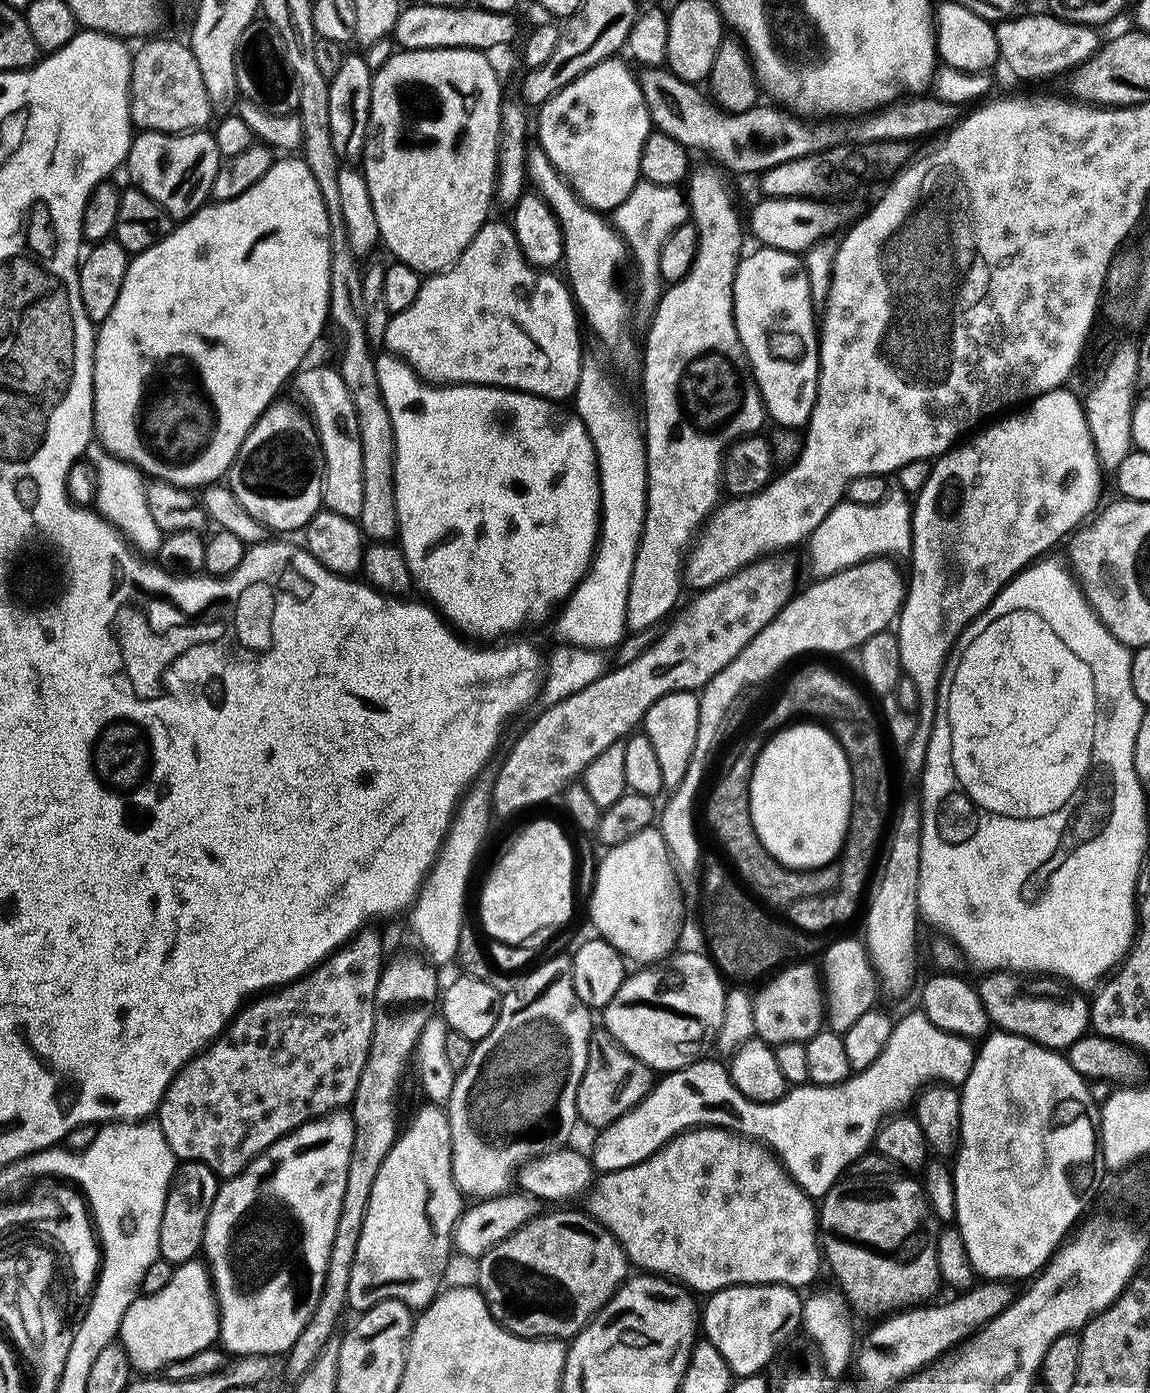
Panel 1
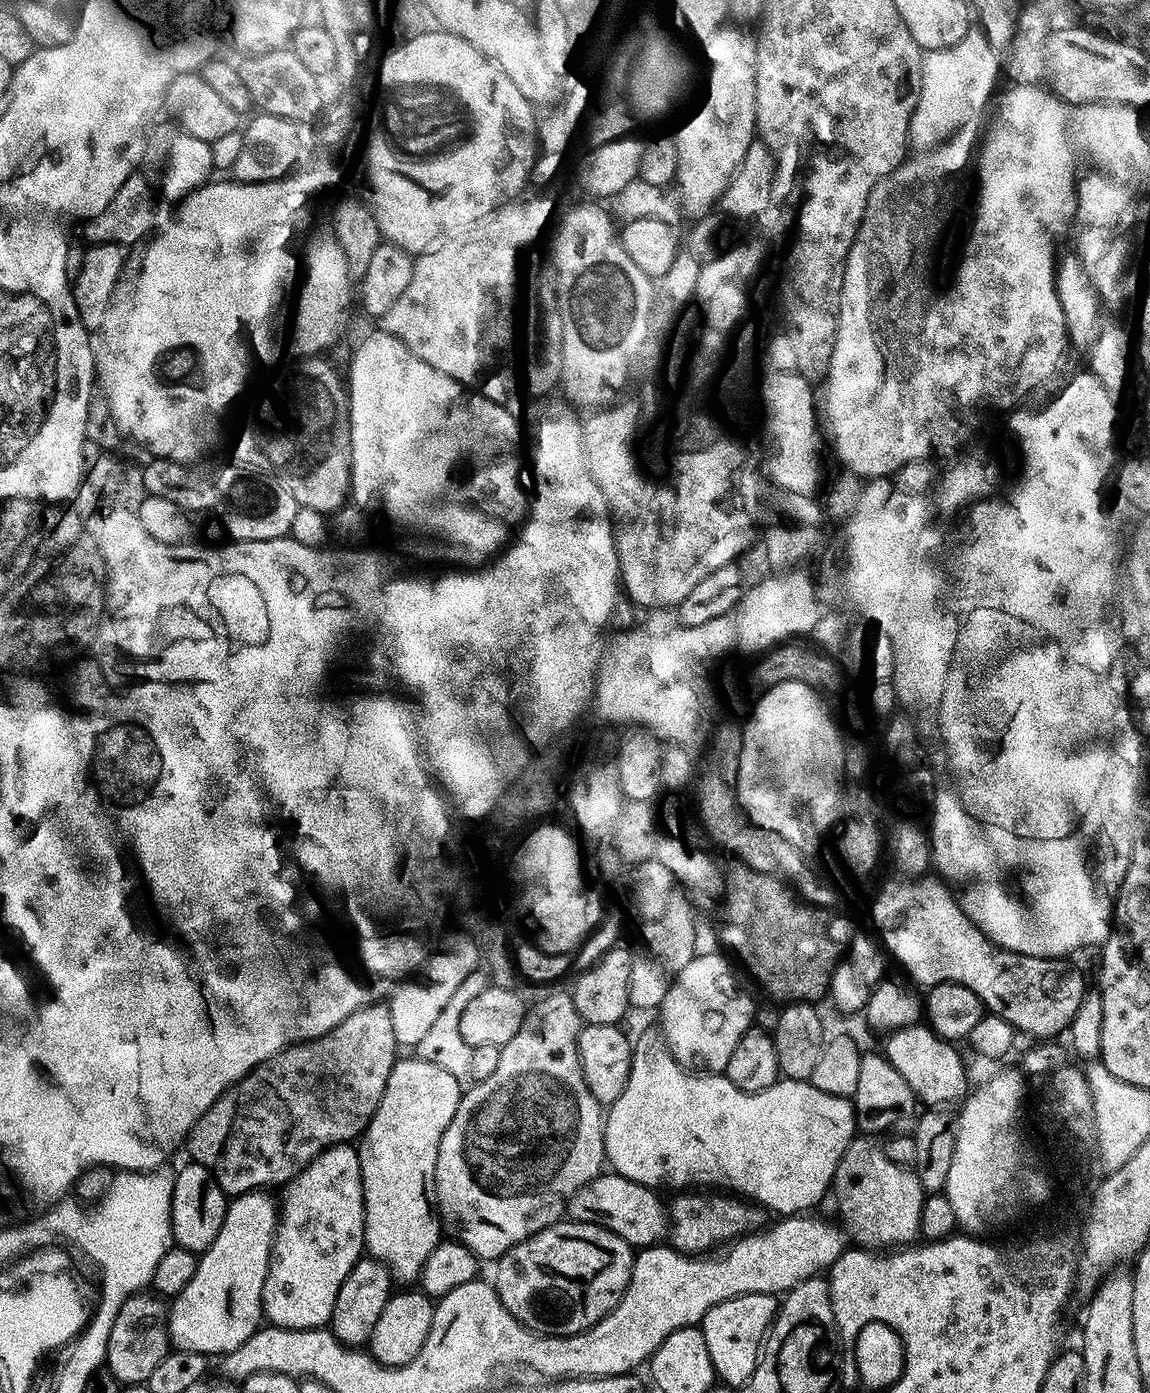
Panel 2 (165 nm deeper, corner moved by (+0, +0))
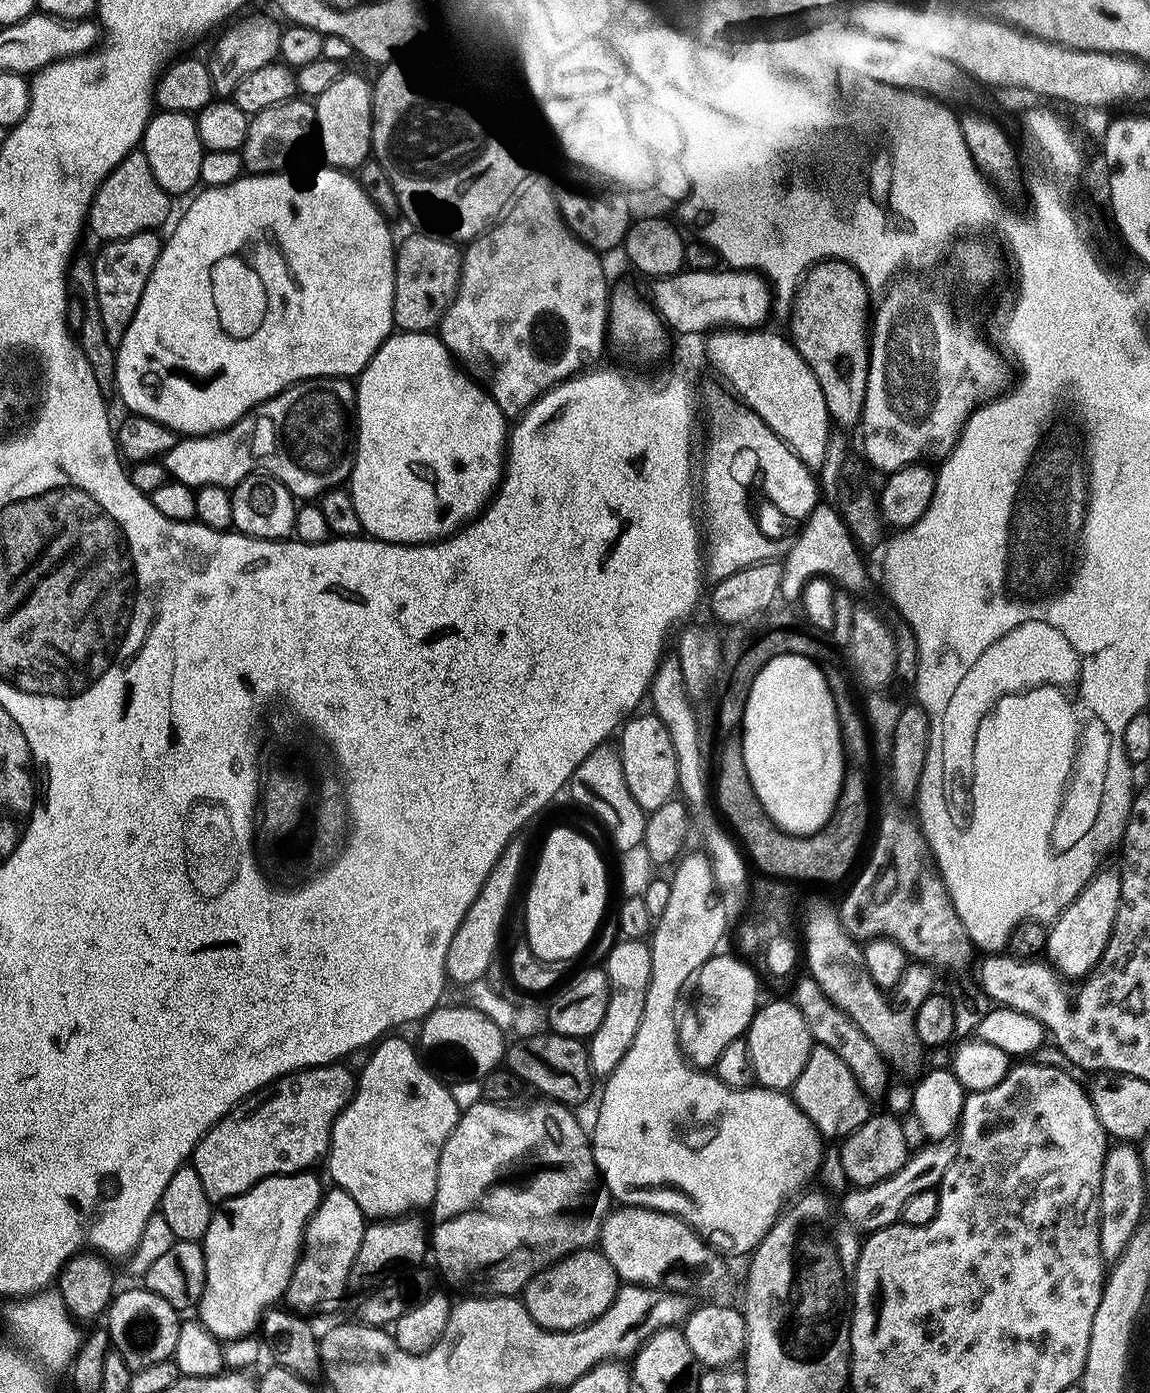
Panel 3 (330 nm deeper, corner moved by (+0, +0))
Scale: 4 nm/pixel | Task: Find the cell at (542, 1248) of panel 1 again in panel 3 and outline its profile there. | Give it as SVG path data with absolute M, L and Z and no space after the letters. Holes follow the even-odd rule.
M595 1247L580 1248L532 1276L525 1286L522 1299L530 1318L550 1332L570 1332L594 1322L614 1302L622 1281L614 1266Z

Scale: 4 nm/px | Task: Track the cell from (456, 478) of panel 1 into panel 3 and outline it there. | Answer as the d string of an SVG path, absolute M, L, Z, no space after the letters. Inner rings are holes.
M401 332L388 337L383 346L373 354L364 371L358 377L356 391L356 421L354 459L350 477L350 493L354 498L354 510L358 510L360 527L369 537L385 540L388 544L430 544L439 542L460 531L465 524L476 519L484 511L489 500L500 486L506 463L506 445L510 435L506 417L492 397L477 381L473 380L454 359L451 352L432 332Z

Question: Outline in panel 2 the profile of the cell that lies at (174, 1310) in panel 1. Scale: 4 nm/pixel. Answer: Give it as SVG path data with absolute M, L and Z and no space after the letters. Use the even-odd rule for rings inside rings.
M257 1190L229 1199L222 1230L218 1230L218 1238L214 1238L214 1242L205 1252L199 1253L193 1276L171 1301L173 1304L170 1304L166 1323L173 1349L227 1354L242 1346L261 1327L261 1286L267 1272L267 1258L271 1255L271 1240L278 1223L277 1201L273 1197L271 1200L268 1195L267 1191Z

